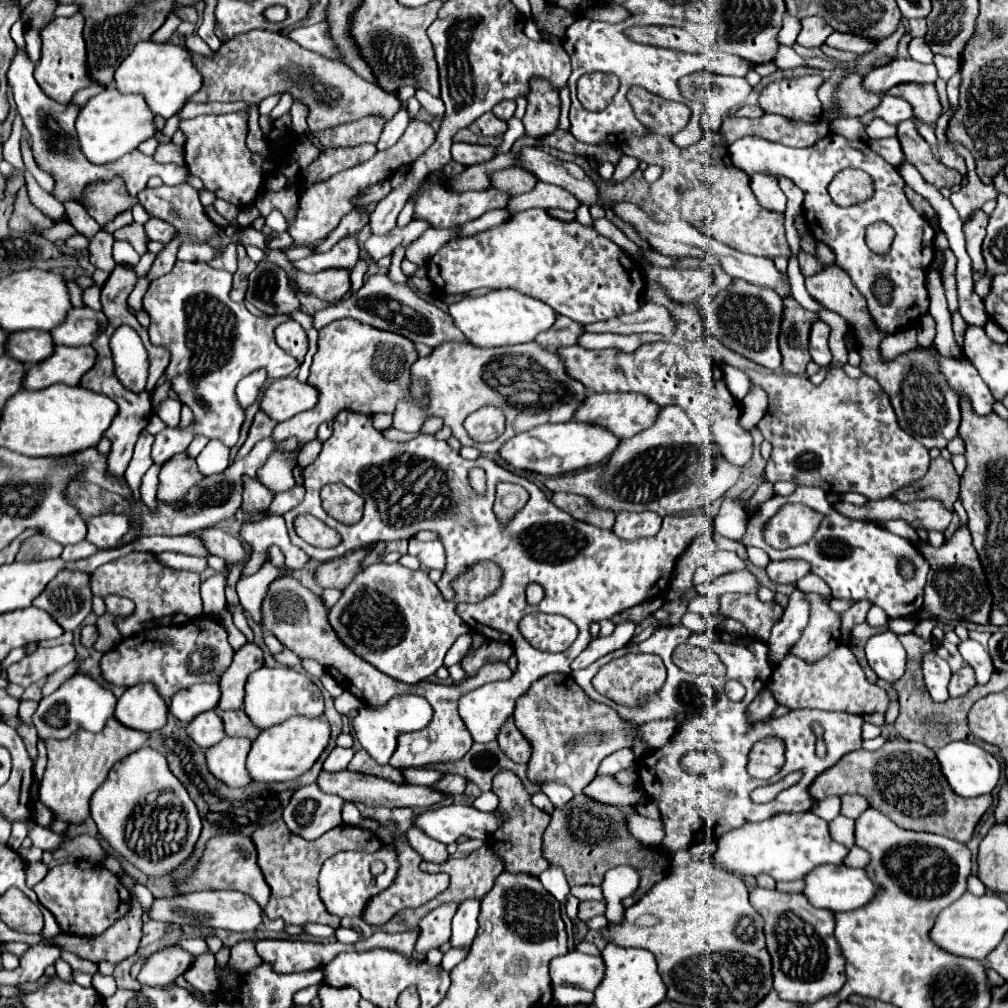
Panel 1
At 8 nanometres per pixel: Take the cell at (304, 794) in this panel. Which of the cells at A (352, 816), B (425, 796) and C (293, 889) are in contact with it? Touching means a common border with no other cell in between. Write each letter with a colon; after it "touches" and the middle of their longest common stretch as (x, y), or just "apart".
A: touches (341, 812)
B: touches (328, 793)
C: touches (305, 838)

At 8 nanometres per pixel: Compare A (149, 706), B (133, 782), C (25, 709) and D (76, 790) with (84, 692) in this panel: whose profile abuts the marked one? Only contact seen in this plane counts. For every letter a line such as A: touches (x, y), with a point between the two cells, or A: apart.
A: touches (114, 707)
B: apart
C: touches (34, 713)
D: touches (78, 731)

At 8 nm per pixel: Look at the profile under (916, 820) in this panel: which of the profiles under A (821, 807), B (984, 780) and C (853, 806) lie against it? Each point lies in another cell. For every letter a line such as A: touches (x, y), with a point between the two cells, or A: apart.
A: touches (829, 796)
B: touches (950, 785)
C: touches (857, 794)

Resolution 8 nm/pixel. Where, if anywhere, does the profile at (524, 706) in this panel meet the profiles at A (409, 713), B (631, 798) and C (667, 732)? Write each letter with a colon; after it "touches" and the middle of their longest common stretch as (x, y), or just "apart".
A: apart
B: touches (588, 783)
C: touches (642, 739)

